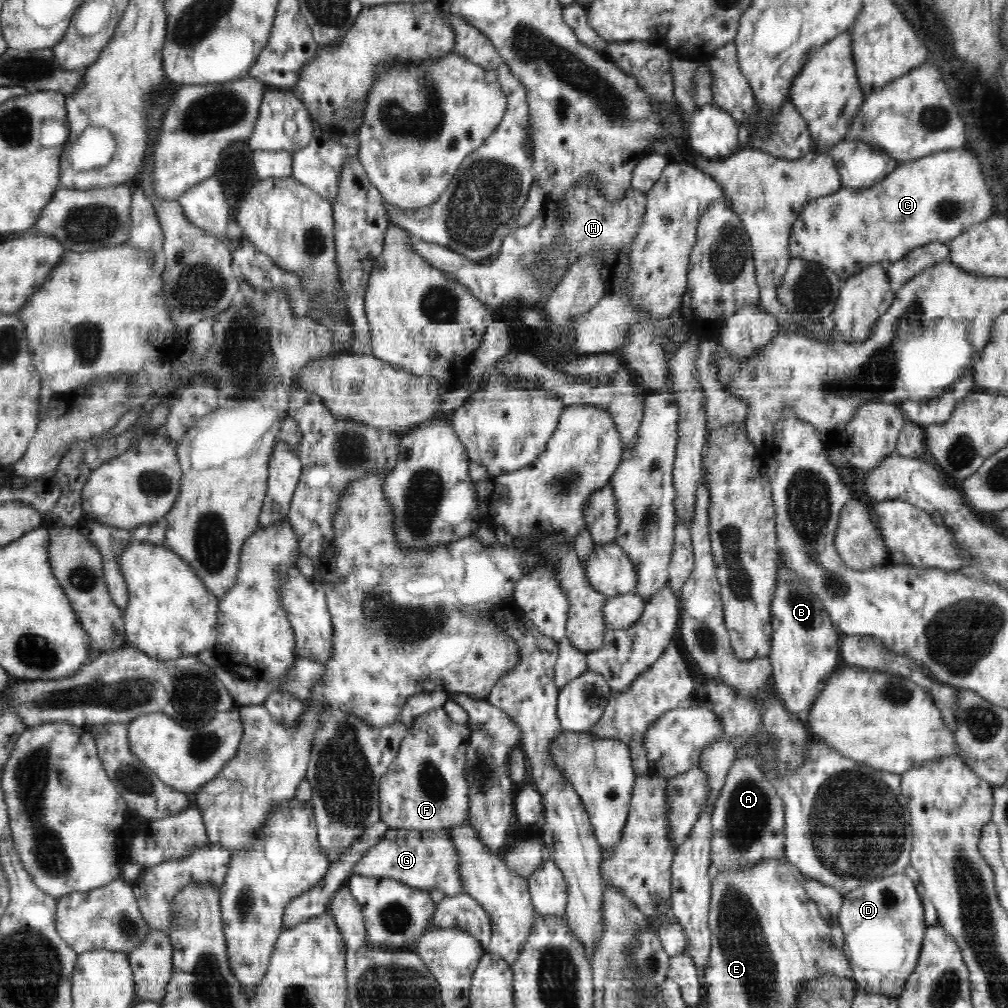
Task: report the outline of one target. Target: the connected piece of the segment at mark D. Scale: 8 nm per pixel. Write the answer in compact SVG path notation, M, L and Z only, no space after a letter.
M904 872L886 878L876 878L866 882L850 893L843 895L843 905L839 917L844 935L844 954L850 961L852 976L857 991L868 994L884 994L897 998L903 991L906 979L914 972L921 956L923 940L928 925L924 920L924 908L914 882Z

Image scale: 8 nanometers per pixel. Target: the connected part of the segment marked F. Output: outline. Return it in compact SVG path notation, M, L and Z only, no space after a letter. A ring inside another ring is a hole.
M443 707L418 714L402 738L398 756L386 774L382 775L379 784L379 821L386 824L388 829L400 828L419 833L448 831L469 822L470 785L464 772L469 742L469 727L452 722Z

